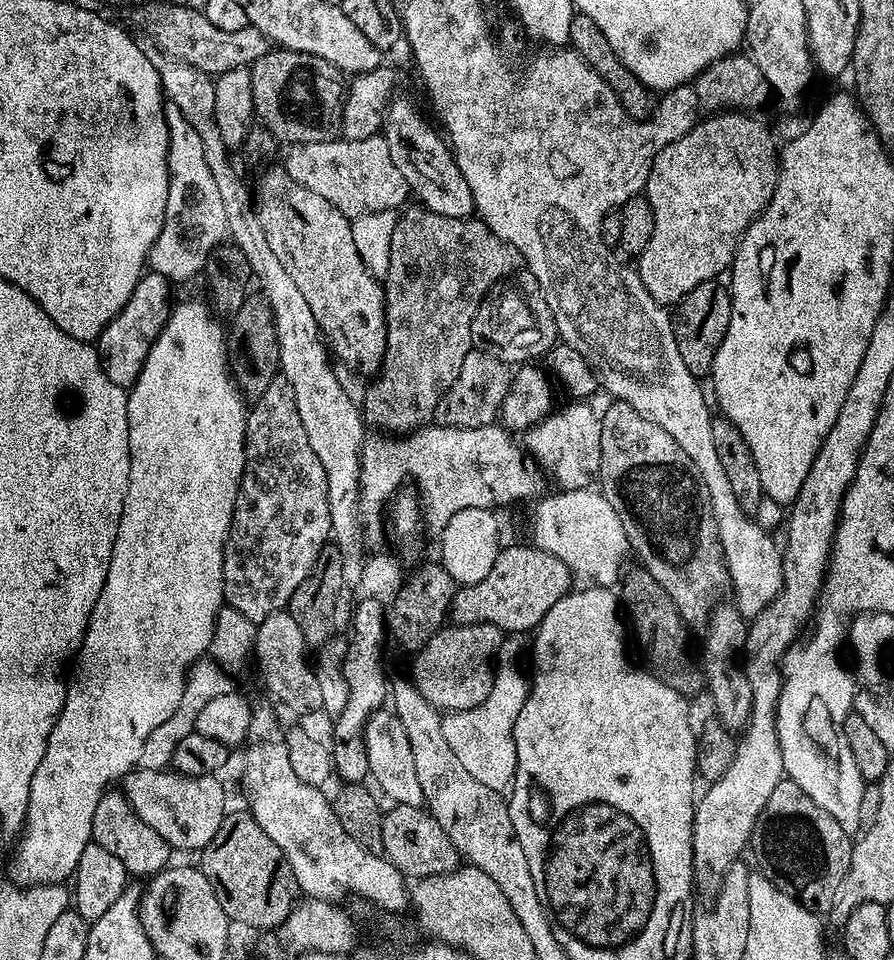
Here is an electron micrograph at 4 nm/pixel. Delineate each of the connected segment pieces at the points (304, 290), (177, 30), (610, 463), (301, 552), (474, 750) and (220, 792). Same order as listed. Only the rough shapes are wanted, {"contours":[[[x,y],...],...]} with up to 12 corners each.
{"contours":[[[268,168],[254,205],[335,359],[384,361],[381,281],[322,194]],[[199,7],[132,16],[170,58],[215,78],[270,50],[262,30],[218,30]],[[612,400],[598,490],[629,549],[703,629],[730,592],[704,484]],[[277,374],[244,425],[227,607],[287,609],[332,534],[327,476]],[[505,639],[486,702],[442,719],[458,762],[507,789],[530,687]],[[133,770],[122,791],[173,850],[203,850],[229,811],[219,775]]]}

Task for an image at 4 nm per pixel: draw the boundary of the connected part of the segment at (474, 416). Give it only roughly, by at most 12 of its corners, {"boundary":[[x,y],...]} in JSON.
{"boundary":[[473,350],[442,394],[441,428],[496,424],[512,385],[507,360]]}

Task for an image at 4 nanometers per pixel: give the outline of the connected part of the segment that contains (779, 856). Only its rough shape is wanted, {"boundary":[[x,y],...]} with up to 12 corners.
{"boundary":[[787,778],[754,822],[759,875],[817,914],[854,840]]}

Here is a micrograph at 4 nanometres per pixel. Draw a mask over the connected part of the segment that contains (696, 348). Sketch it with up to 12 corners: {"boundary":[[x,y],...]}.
{"boundary":[[716,280],[675,305],[672,329],[690,374],[711,373],[731,291]]}

